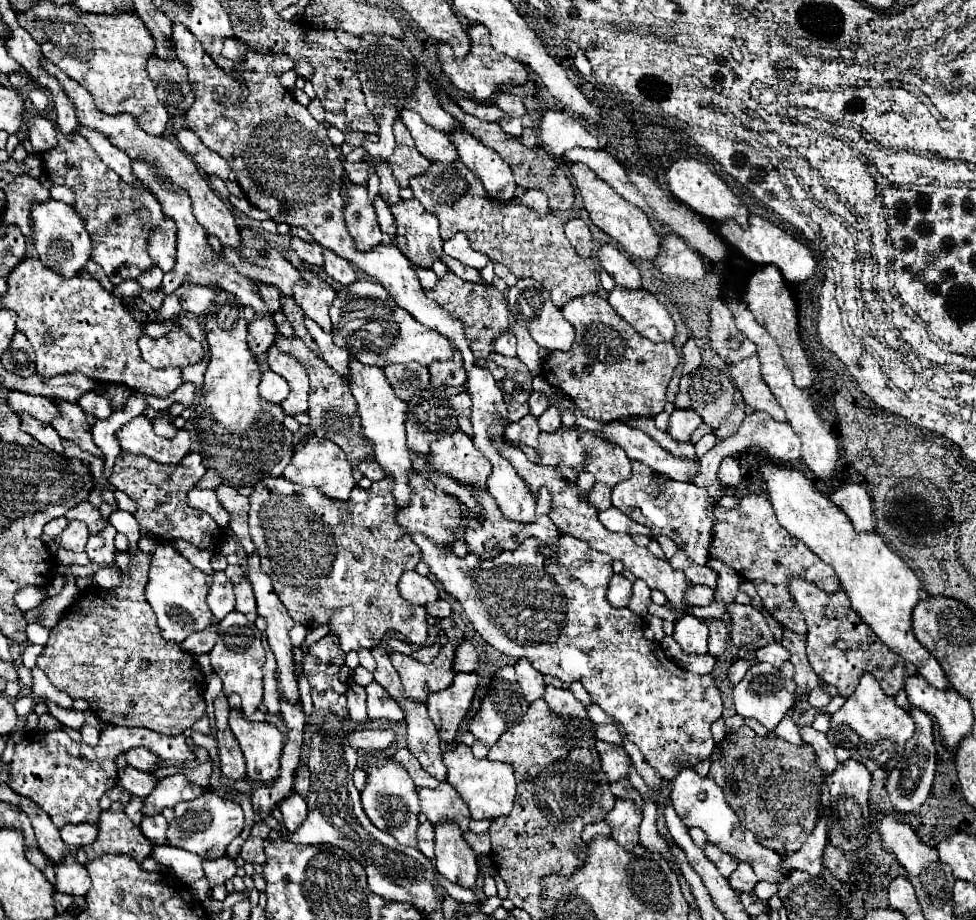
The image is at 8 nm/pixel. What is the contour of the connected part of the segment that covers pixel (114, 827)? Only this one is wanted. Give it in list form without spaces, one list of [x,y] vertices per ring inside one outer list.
[[[114,805],[112,809],[104,811],[98,821],[100,833],[92,847],[86,847],[86,855],[90,859],[96,859],[104,853],[118,853],[118,855],[130,855],[138,863],[142,863],[146,857],[150,857],[154,843],[144,837],[140,827],[136,827],[128,815],[124,813],[122,805]]]

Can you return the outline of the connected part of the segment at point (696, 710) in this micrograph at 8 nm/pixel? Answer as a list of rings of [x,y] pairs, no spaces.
[[[416,533],[416,535],[412,535],[412,537],[414,537],[414,543],[422,549],[422,559],[428,563],[430,571],[438,577],[438,581],[444,585],[444,589],[446,589],[454,599],[458,599],[458,601],[462,603],[462,609],[464,609],[468,621],[472,623],[474,631],[476,631],[486,643],[490,643],[490,645],[496,647],[500,653],[510,655],[510,657],[514,657],[514,659],[528,657],[530,663],[532,663],[532,667],[534,667],[536,671],[540,671],[542,675],[556,677],[556,679],[560,679],[562,683],[580,681],[580,683],[584,685],[584,689],[590,693],[592,701],[594,701],[596,705],[600,705],[610,717],[614,717],[618,725],[624,727],[626,735],[628,735],[628,737],[640,747],[640,751],[646,755],[646,761],[650,761],[650,765],[652,765],[666,781],[674,775],[674,769],[678,769],[678,763],[680,763],[680,765],[690,765],[690,767],[694,767],[694,765],[698,765],[700,761],[704,761],[704,759],[710,757],[710,753],[712,753],[712,749],[714,749],[714,741],[712,741],[712,735],[710,735],[710,725],[712,725],[716,719],[722,717],[722,699],[720,699],[720,691],[718,691],[718,687],[716,687],[716,683],[714,683],[714,677],[712,677],[712,675],[694,675],[694,673],[690,673],[690,671],[686,671],[686,669],[682,669],[682,667],[670,663],[670,661],[666,659],[666,655],[662,653],[660,643],[650,641],[650,639],[644,637],[644,619],[642,619],[640,615],[632,613],[628,607],[626,607],[626,609],[614,609],[614,607],[606,601],[606,587],[608,587],[610,577],[614,575],[614,571],[612,571],[612,559],[610,559],[606,553],[592,551],[592,549],[586,545],[586,541],[582,541],[582,539],[576,539],[576,537],[570,537],[570,535],[560,535],[560,539],[558,539],[558,563],[540,553],[540,549],[542,549],[546,543],[542,543],[542,541],[538,541],[538,539],[534,539],[534,537],[522,541],[516,551],[500,553],[496,559],[480,559],[480,557],[474,557],[472,553],[468,553],[464,559],[458,559],[452,549],[438,549],[432,541],[426,541],[426,537],[422,537],[420,533]]]

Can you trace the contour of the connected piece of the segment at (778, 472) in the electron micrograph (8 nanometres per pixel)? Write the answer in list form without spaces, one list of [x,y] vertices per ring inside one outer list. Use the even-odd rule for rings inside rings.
[[[760,461],[760,473],[766,483],[766,493],[776,513],[776,519],[788,533],[806,543],[822,561],[832,565],[842,589],[846,591],[852,609],[866,621],[866,625],[878,633],[880,641],[892,649],[896,655],[914,663],[918,673],[934,687],[948,689],[942,667],[922,645],[918,645],[912,635],[910,611],[920,601],[922,583],[914,571],[890,551],[878,533],[858,533],[852,521],[842,513],[826,495],[822,495],[816,485],[804,477],[802,471],[774,465],[770,461]]]

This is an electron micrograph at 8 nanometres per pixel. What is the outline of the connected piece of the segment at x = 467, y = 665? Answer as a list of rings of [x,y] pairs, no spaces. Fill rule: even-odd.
[[[462,641],[454,653],[454,673],[470,673],[478,667],[478,653],[472,643]]]

